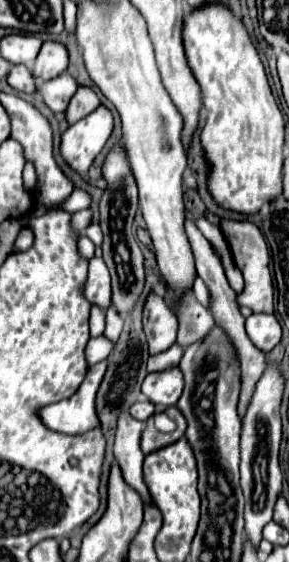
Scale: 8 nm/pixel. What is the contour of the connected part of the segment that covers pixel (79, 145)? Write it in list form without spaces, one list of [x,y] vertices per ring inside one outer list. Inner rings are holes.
[[[103,105],[61,135],[61,157],[79,175],[87,173],[113,131],[113,115]]]

